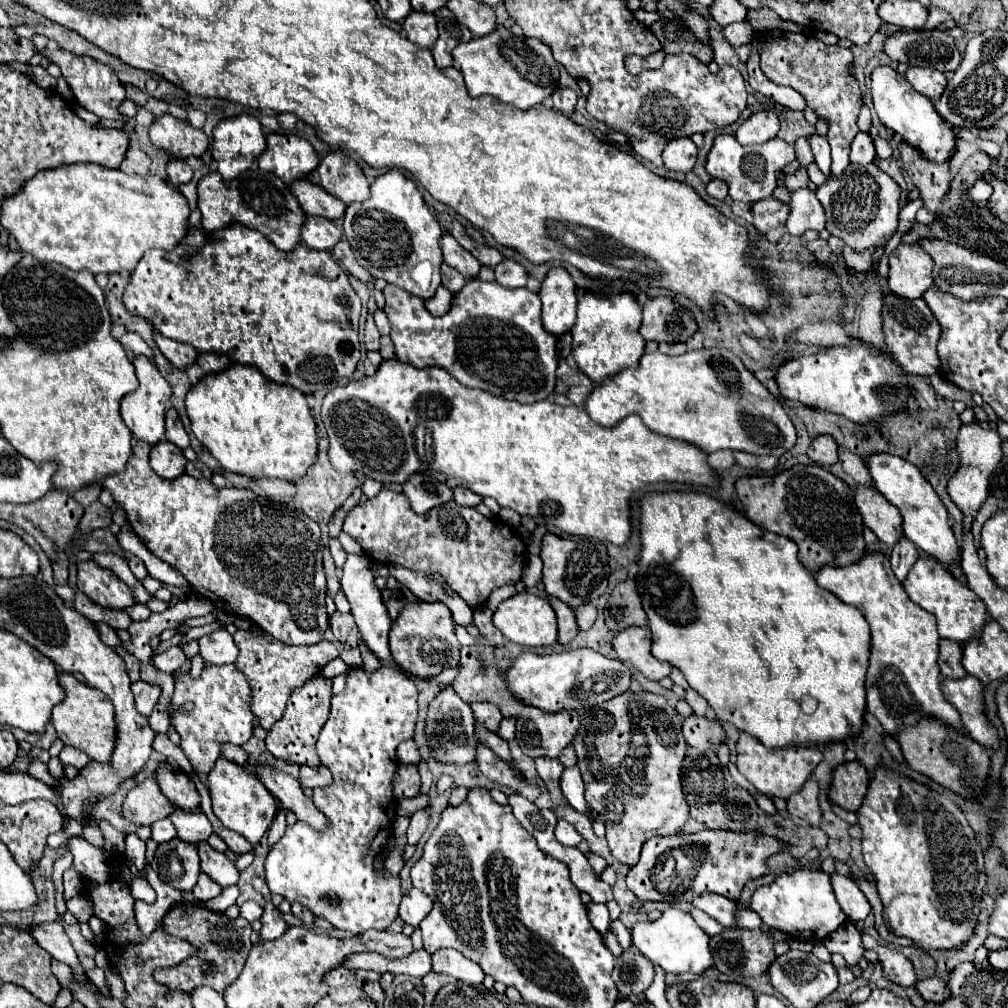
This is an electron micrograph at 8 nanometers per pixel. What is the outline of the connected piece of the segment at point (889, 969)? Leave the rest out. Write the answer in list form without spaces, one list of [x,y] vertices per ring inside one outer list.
[[[861,932],[861,936],[865,948],[873,949],[878,954],[879,962],[883,964],[885,978],[901,986],[913,986],[917,982],[915,966],[911,964],[911,960],[907,960],[901,952],[895,952],[895,950],[879,945],[873,937],[864,932]]]

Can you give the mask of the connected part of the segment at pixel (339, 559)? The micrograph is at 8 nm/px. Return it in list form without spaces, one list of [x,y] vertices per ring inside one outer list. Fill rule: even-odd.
[[[331,538],[331,542],[329,542],[329,548],[331,548],[331,556],[333,556],[333,560],[335,560],[335,566],[337,566],[337,568],[343,568],[347,554],[345,554],[345,550],[341,548],[339,540],[337,540],[337,538]]]

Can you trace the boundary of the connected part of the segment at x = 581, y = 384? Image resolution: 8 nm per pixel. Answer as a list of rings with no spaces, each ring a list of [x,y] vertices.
[[[565,360],[559,362],[555,394],[567,396],[575,406],[579,406],[579,404],[583,406],[583,402],[591,390],[593,390],[593,380],[589,380],[581,370],[571,368]]]

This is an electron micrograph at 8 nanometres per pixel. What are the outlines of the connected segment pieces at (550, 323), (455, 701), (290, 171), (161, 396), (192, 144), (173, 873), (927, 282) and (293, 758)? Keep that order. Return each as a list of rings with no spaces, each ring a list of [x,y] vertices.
[[[551,268],[541,284],[543,328],[555,336],[565,334],[575,324],[577,286],[565,268]]]
[[[445,686],[429,704],[427,710],[427,720],[425,720],[425,736],[431,744],[431,754],[439,764],[469,764],[475,760],[475,746],[477,746],[477,736],[475,736],[475,718],[451,686]]]
[[[267,134],[267,150],[259,156],[259,168],[273,172],[285,184],[305,178],[317,168],[319,156],[313,146],[295,134]]]
[[[133,358],[133,366],[139,380],[139,388],[121,400],[121,418],[137,440],[143,440],[153,446],[165,434],[165,410],[171,398],[171,386],[149,358]]]
[[[171,114],[155,118],[149,128],[149,136],[157,148],[183,160],[189,156],[201,156],[209,146],[203,130],[193,128],[187,120],[175,120]]]
[[[179,838],[159,844],[151,866],[163,882],[169,882],[169,886],[181,892],[191,890],[201,872],[197,846]]]
[[[899,244],[889,256],[889,288],[901,298],[921,298],[933,286],[933,260],[917,244]]]
[[[317,674],[317,676],[309,678],[309,682],[305,682],[297,690],[293,690],[293,694],[287,702],[285,714],[281,716],[281,720],[277,720],[271,726],[271,730],[267,732],[267,738],[265,738],[265,746],[275,758],[281,758],[285,762],[299,764],[299,766],[313,766],[313,768],[321,766],[321,760],[317,758],[315,742],[317,742],[323,722],[329,718],[329,702],[333,696],[331,684],[333,682],[329,678],[325,678],[323,674]]]

